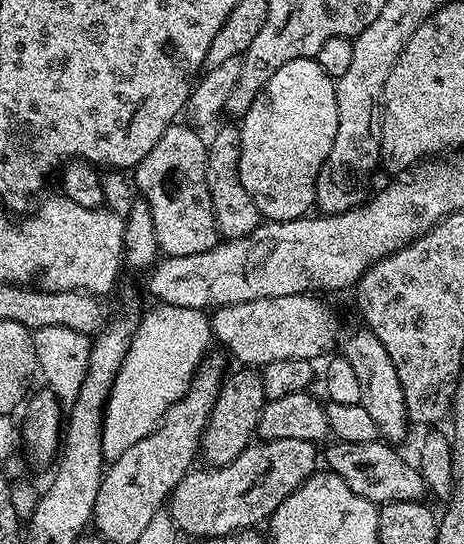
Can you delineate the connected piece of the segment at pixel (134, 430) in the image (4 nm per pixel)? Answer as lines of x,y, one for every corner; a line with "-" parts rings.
161,302
152,307
136,324
132,344
120,366
112,386
112,396
104,413
102,449
105,460
111,461
142,441
155,427
171,403
176,403
188,391
192,376
201,366
200,358
213,338
210,319
204,311
190,307
175,307

